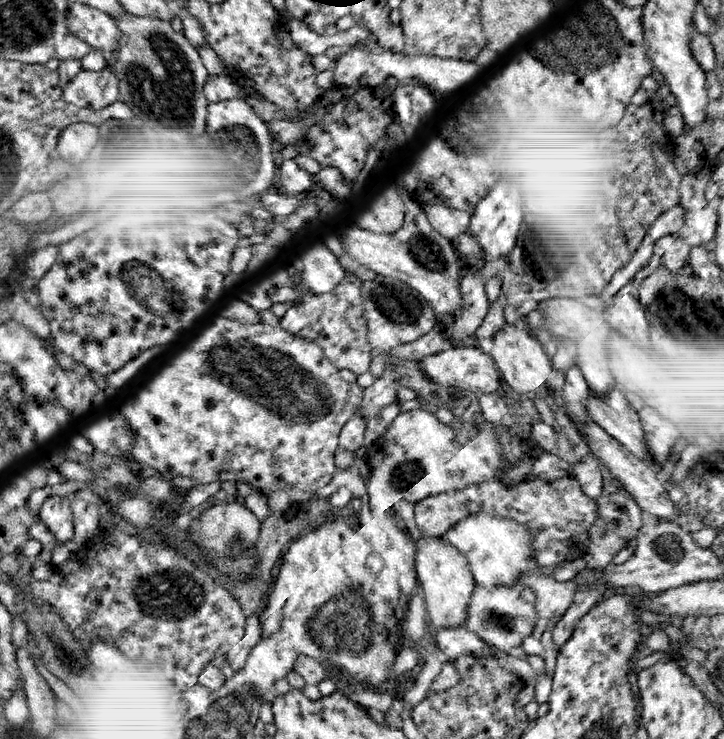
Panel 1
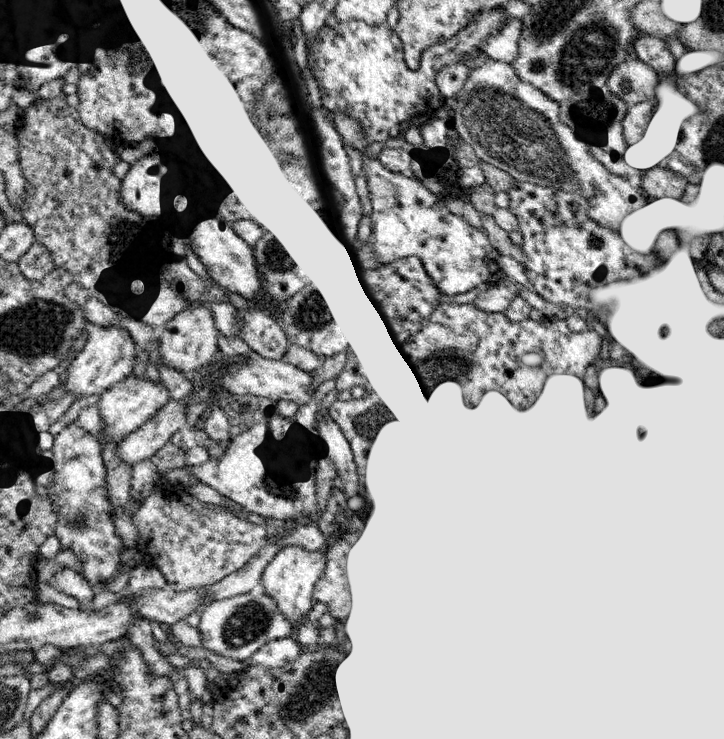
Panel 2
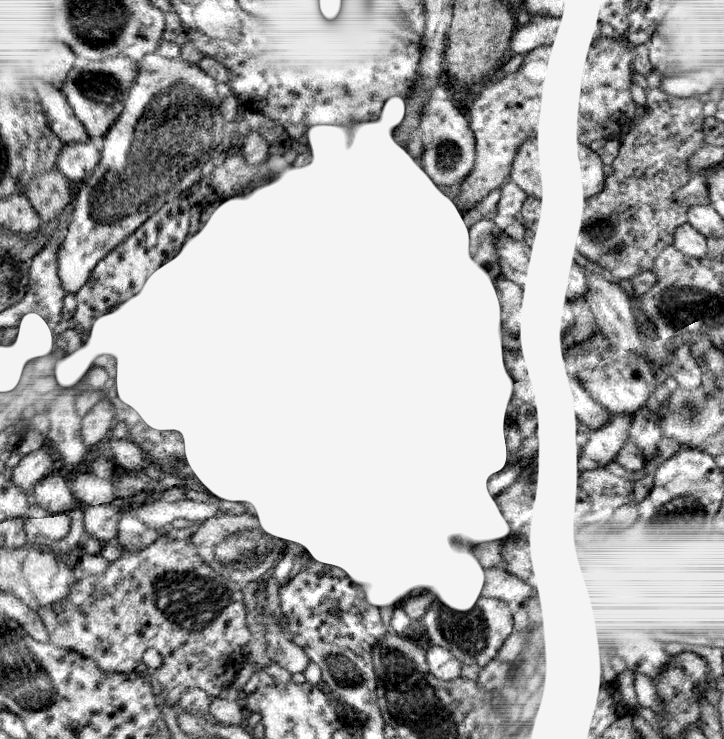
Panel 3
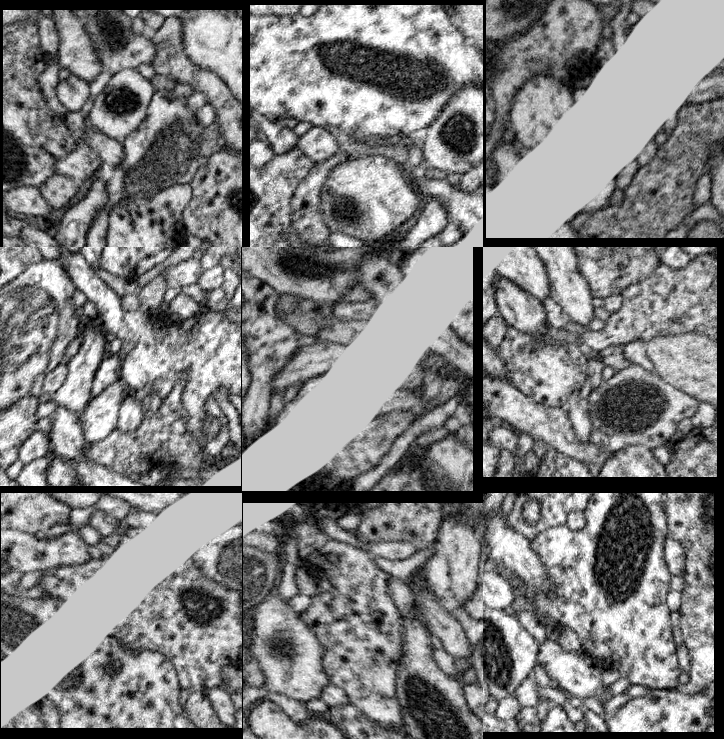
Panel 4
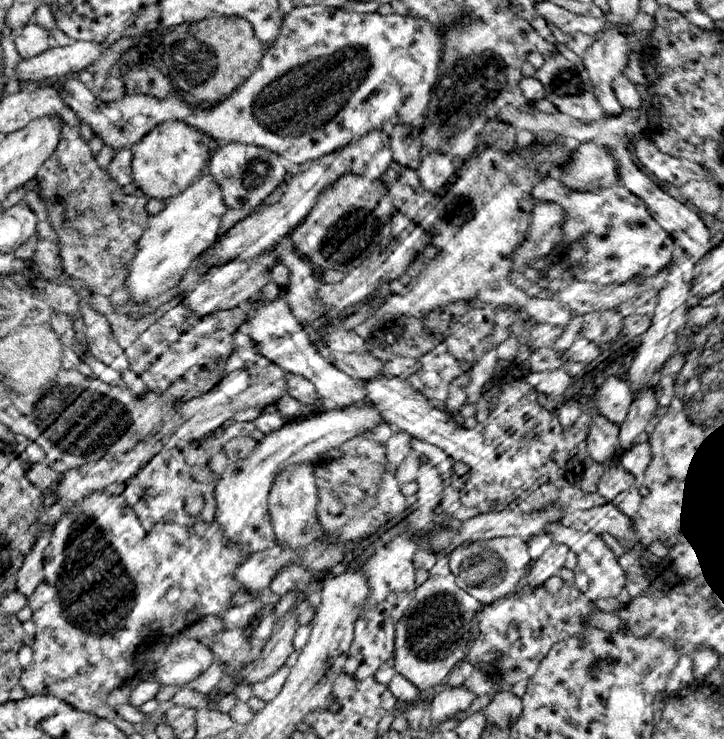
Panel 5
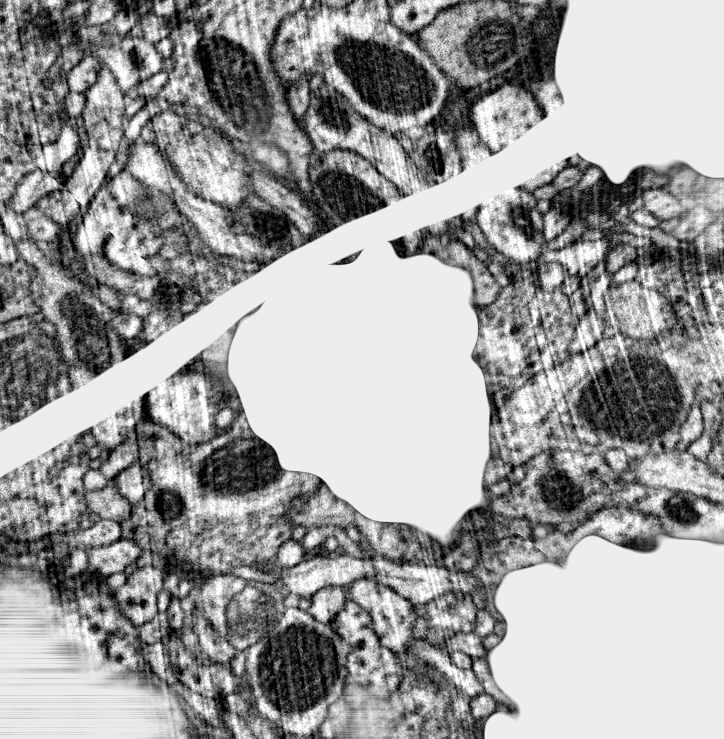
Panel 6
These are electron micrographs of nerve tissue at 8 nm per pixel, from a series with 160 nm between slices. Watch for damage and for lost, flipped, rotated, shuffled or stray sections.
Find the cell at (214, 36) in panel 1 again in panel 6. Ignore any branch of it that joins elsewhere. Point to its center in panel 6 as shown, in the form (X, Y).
(225, 40)

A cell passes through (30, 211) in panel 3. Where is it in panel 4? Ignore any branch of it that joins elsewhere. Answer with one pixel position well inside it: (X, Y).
(28, 200)

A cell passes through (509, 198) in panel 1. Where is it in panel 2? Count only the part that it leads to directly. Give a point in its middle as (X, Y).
(229, 262)

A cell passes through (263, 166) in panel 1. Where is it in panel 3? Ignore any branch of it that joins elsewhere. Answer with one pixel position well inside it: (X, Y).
(175, 118)

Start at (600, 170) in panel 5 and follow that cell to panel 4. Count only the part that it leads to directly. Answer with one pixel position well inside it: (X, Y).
(111, 151)

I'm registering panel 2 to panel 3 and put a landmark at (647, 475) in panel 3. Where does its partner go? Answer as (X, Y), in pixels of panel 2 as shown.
(120, 473)

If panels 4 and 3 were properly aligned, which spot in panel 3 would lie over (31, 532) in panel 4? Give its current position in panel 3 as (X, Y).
(48, 548)

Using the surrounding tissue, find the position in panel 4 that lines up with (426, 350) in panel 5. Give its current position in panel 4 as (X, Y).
(259, 316)

